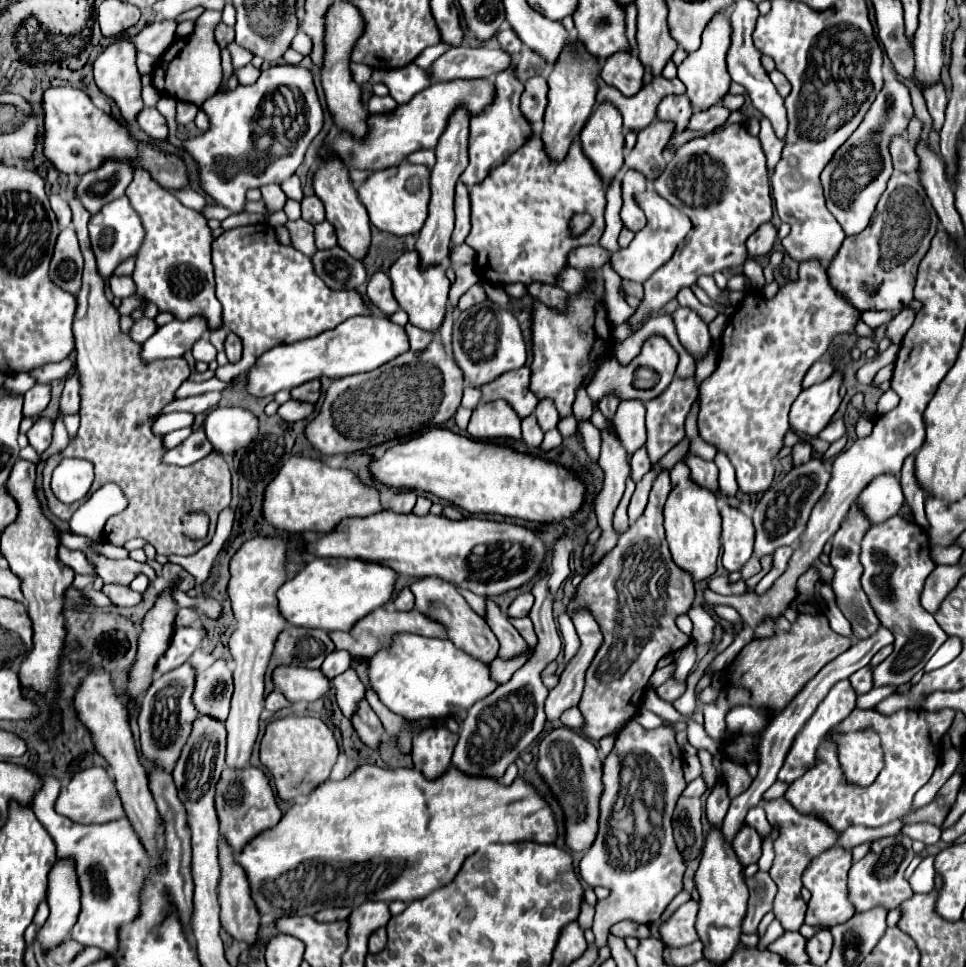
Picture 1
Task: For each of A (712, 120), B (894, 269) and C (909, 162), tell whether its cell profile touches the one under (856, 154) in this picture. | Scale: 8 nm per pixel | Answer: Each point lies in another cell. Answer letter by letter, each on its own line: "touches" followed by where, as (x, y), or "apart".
A: apart
B: touches (874, 208)
C: touches (890, 150)

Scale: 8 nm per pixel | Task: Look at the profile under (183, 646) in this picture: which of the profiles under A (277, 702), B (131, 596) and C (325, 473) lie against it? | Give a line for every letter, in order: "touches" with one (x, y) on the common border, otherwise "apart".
A: apart
B: apart
C: apart

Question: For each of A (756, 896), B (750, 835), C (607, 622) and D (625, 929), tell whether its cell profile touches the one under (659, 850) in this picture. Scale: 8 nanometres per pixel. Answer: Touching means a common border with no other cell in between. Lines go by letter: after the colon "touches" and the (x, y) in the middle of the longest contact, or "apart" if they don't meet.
A: apart
B: apart
C: touches (624, 724)
D: touches (630, 919)

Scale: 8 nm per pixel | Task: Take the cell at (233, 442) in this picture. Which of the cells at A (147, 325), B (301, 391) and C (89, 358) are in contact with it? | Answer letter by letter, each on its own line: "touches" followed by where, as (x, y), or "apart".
A: apart
B: apart
C: touches (218, 452)

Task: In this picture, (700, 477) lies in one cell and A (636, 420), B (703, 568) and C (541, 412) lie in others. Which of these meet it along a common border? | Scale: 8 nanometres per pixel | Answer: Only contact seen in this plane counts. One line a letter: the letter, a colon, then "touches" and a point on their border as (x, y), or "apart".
A: apart
B: touches (705, 489)
C: apart

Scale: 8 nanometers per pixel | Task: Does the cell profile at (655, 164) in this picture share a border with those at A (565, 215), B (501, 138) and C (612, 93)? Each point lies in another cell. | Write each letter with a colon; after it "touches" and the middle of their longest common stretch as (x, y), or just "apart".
A: apart
B: apart
C: touches (648, 126)

